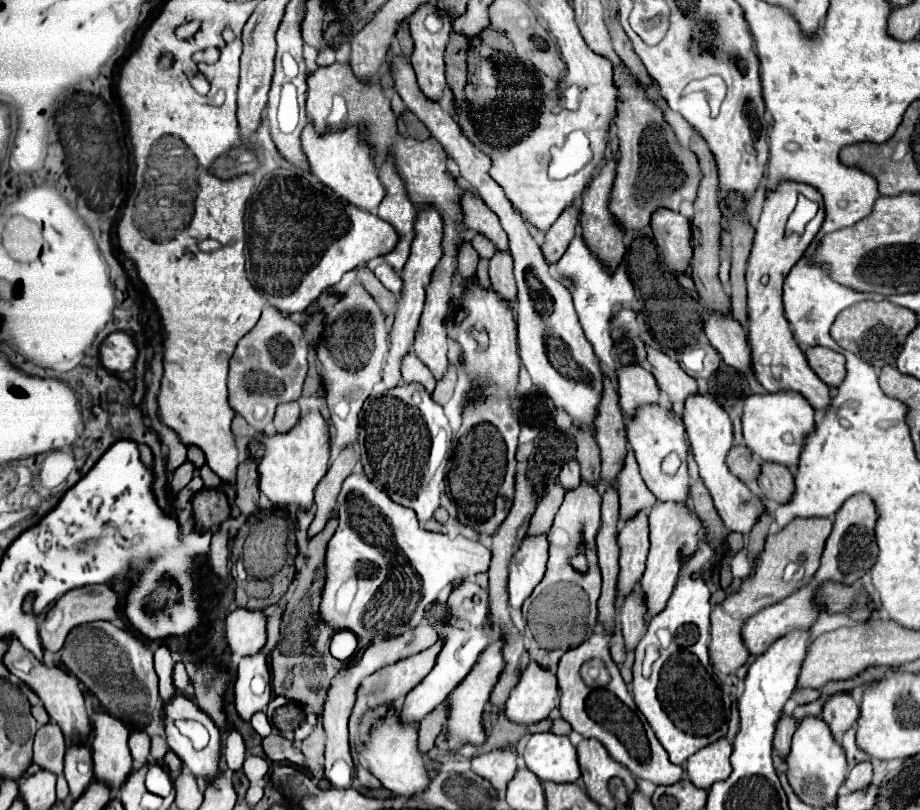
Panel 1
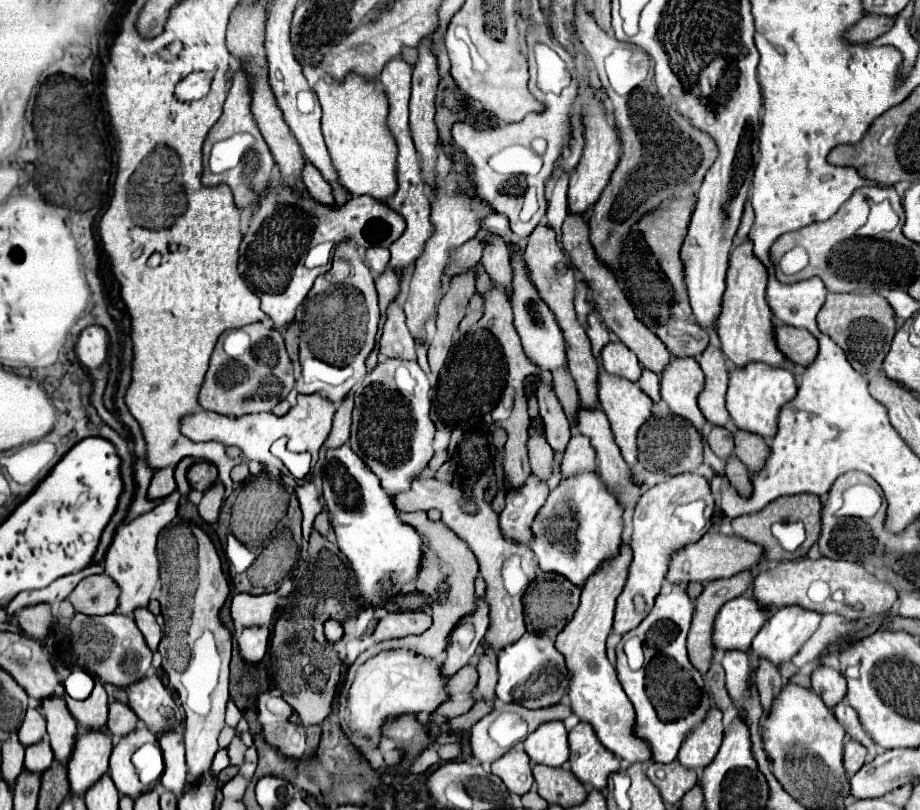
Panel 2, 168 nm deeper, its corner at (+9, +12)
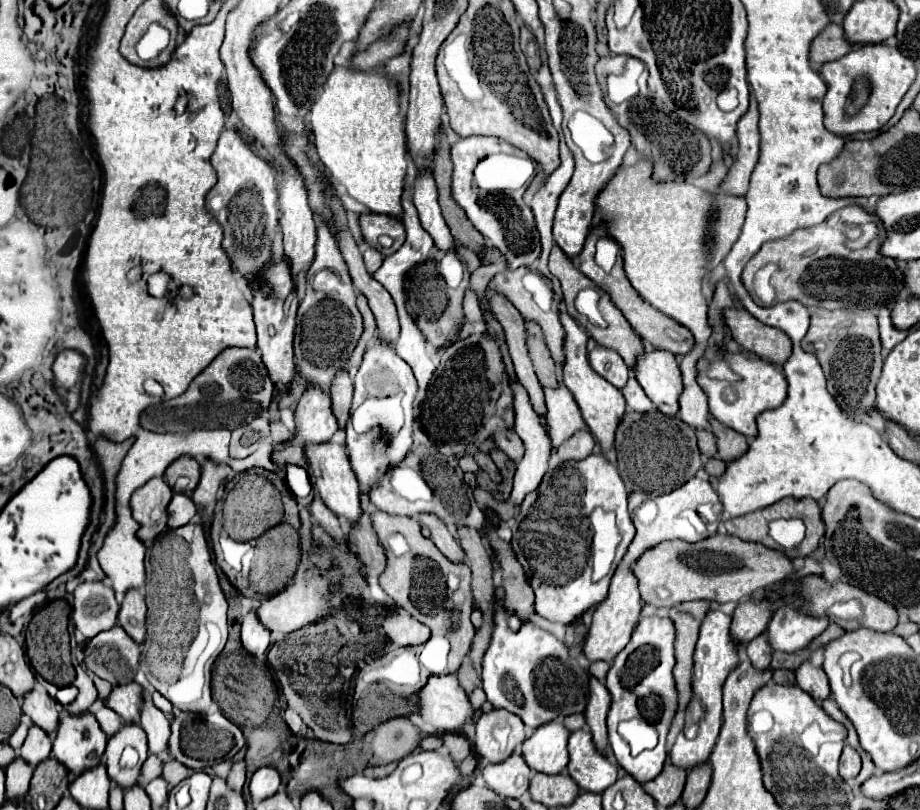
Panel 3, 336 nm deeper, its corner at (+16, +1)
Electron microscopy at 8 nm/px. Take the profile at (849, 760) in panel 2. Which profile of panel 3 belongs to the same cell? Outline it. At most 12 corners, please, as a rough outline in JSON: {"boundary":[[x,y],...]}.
{"boundary":[[844,746],[840,756],[840,776],[856,778],[860,756],[852,746]]}

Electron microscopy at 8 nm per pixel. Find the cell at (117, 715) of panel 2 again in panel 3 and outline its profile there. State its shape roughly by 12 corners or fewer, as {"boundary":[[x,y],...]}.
{"boundary":[[100,700],[92,704],[92,714],[106,736],[122,728],[122,718]]}

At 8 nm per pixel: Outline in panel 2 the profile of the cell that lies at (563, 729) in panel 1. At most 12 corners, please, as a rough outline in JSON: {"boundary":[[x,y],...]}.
{"boundary":[[497,705],[469,733],[473,759],[491,765],[545,721],[571,715],[545,709]]}

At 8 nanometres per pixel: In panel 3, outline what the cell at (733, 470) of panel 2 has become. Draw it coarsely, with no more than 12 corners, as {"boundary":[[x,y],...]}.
{"boundary":[[710,458],[704,464],[710,476],[720,476],[726,470],[726,462]]}

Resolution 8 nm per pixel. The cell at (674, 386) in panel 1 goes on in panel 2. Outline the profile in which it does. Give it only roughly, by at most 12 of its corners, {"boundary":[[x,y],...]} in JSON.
{"boundary":[[567,215],[563,249],[589,283],[591,303],[639,357],[661,375],[663,341],[635,317],[615,273],[589,241],[589,221]]}

